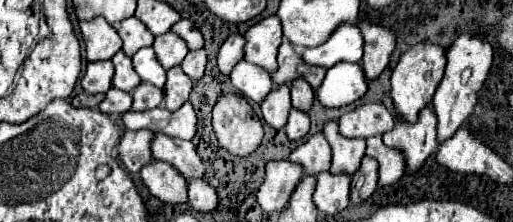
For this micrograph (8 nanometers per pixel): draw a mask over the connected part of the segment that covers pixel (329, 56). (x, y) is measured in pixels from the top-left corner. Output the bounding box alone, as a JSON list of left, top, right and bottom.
[302,23,364,69]

